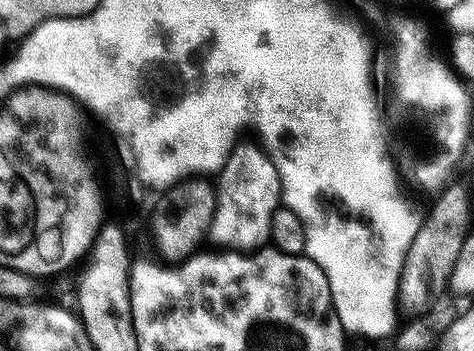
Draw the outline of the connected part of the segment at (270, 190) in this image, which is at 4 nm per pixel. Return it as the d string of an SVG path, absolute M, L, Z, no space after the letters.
M245 141L237 142L236 147L230 153L230 157L224 163L224 166L220 168L218 172L218 178L221 179L221 183L218 183L218 198L216 200L216 216L212 222L212 230L210 232L211 242L216 242L216 245L225 245L230 249L239 249L241 251L251 252L253 249L259 249L269 242L272 238L272 218L276 212L277 207L282 203L282 192L280 189L280 174L278 169L274 165L274 161L268 155L268 152L264 150L263 146L257 145L256 147L252 143L244 143Z

